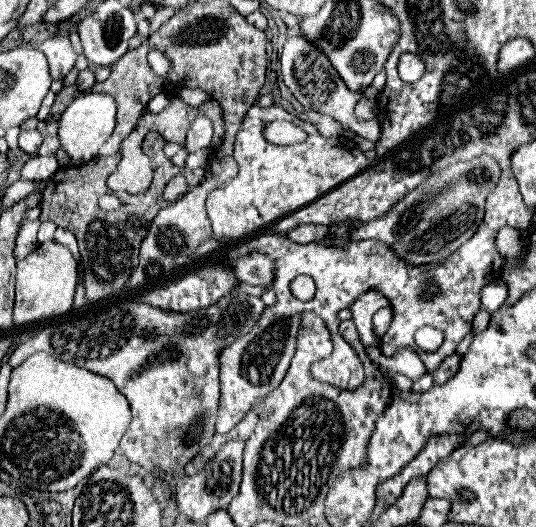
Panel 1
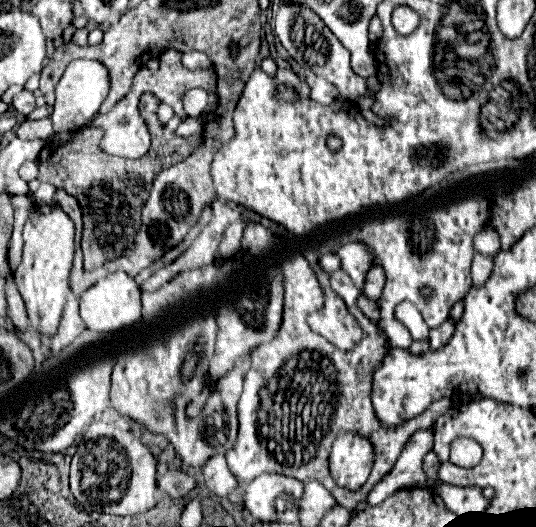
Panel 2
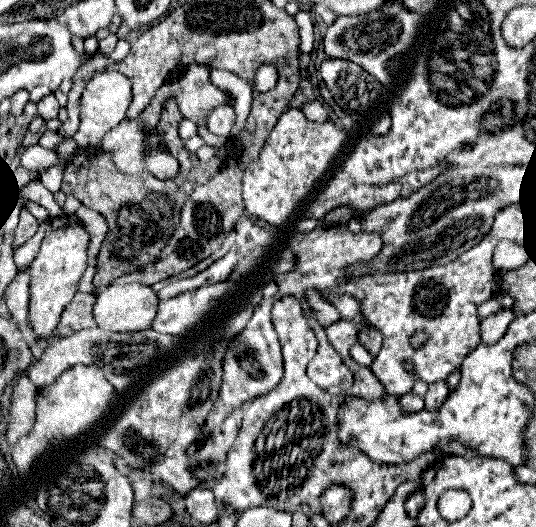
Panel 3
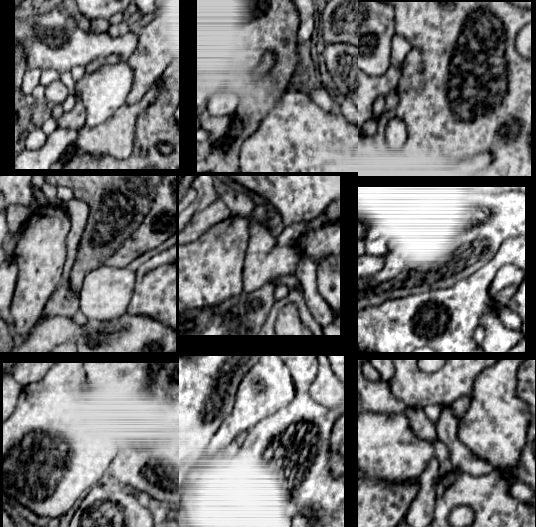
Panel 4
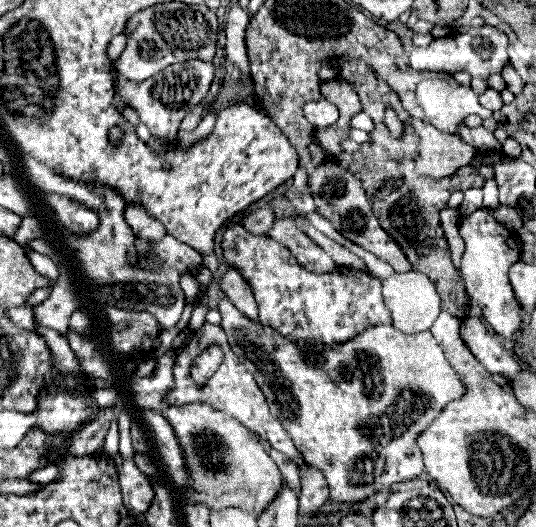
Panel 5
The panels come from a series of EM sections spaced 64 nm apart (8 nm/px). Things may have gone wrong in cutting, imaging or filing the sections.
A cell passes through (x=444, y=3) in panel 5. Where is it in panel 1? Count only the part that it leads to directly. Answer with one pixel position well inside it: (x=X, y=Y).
(x=61, y=56)

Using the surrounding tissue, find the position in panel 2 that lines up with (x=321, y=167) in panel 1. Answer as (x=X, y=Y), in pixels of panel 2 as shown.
(x=324, y=136)

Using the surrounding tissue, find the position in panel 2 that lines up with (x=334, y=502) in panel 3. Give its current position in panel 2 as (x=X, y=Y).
(x=349, y=460)

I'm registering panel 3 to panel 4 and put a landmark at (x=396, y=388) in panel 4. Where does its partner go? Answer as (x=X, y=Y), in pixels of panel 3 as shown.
(x=384, y=368)

